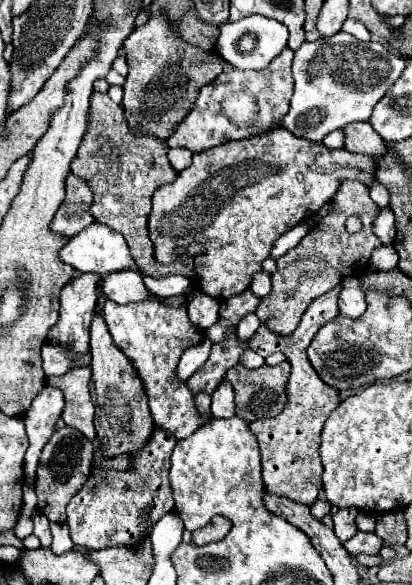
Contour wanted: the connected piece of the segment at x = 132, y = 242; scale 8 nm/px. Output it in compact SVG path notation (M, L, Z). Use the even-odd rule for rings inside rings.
M94 93L90 99L90 127L82 137L78 155L72 161L72 173L86 179L94 191L92 215L98 223L108 225L110 229L124 235L132 257L146 275L164 277L164 275L184 275L194 279L194 269L182 261L172 265L162 265L154 259L154 247L148 237L148 215L152 209L152 193L174 181L176 171L168 163L168 145L158 141L154 135L134 135L128 129L122 105L114 103L108 93Z

